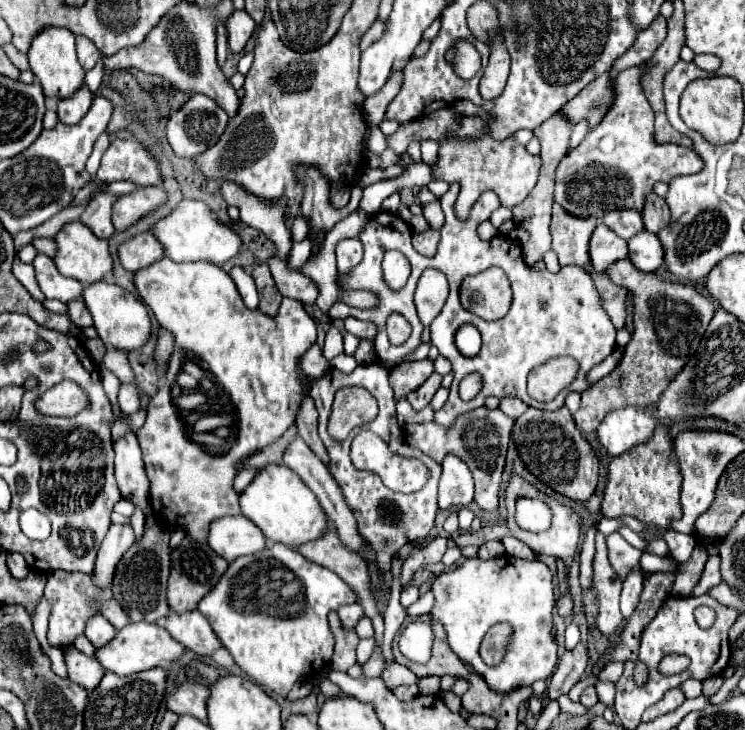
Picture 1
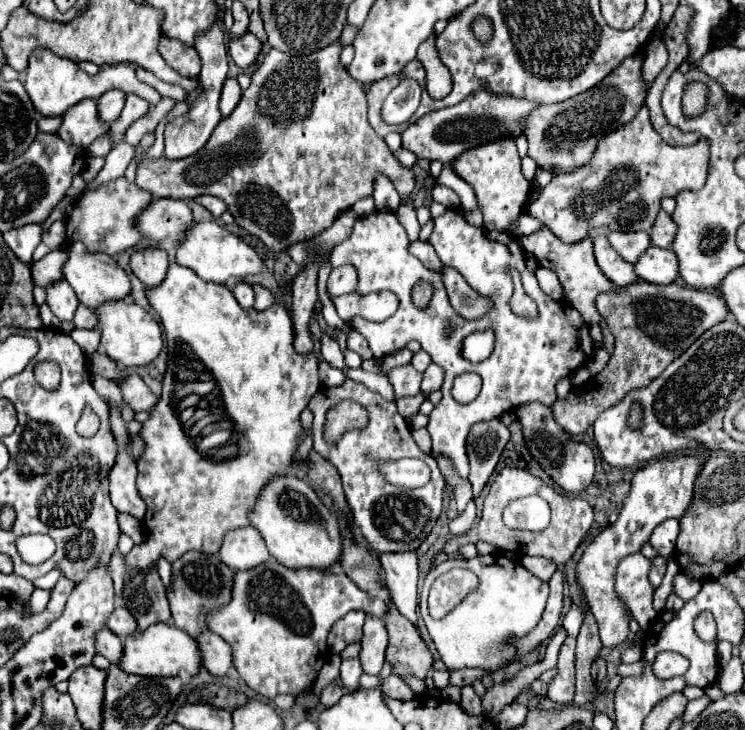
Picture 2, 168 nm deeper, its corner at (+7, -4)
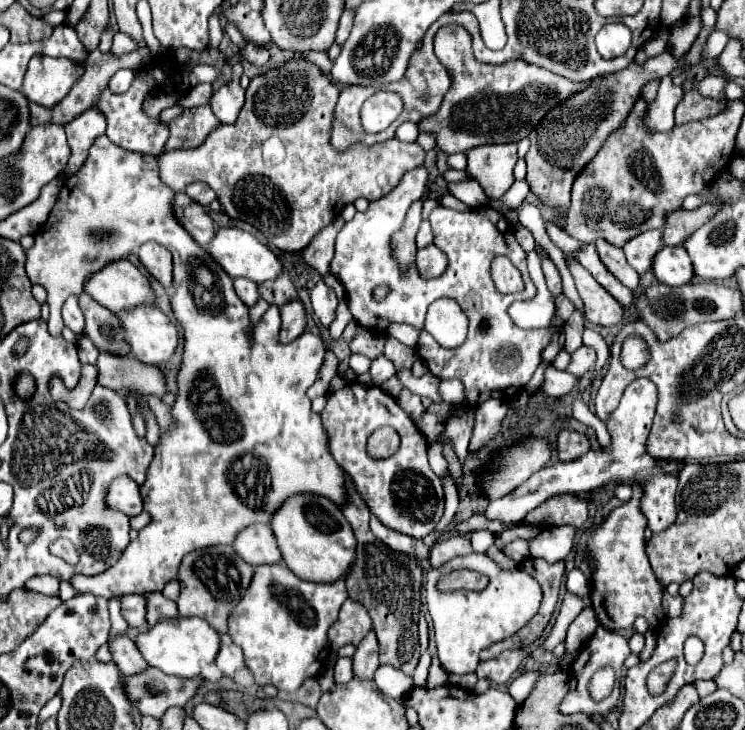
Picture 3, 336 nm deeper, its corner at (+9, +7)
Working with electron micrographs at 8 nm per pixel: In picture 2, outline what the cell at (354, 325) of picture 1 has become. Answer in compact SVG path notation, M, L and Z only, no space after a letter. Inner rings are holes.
M355 330L349 332L349 336L347 336L347 348L353 350L353 352L357 352L363 360L373 358L373 352L371 352L367 340L363 336L359 336L359 332L355 332Z

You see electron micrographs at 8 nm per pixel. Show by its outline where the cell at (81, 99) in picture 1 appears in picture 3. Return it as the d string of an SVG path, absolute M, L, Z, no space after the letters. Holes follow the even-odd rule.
M91 107L87 111L83 111L79 117L75 117L71 123L65 125L65 133L67 133L67 141L71 145L71 159L69 165L65 169L67 175L75 173L83 161L87 159L89 147L93 145L93 141L105 133L105 117L101 117L101 111L97 107Z

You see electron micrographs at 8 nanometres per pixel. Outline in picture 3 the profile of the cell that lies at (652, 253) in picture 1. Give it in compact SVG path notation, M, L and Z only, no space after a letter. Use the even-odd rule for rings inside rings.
M661 247L657 251L657 257L653 257L653 269L655 277L665 285L685 285L693 277L693 265L687 255L687 251L677 247Z

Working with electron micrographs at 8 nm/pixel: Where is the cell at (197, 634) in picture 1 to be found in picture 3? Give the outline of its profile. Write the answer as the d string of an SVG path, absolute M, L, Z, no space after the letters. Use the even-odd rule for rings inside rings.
M221 633L221 649L219 649L215 663L223 671L223 675L227 675L227 677L231 677L237 669L245 667L243 651L233 643L233 639L229 639L227 633Z

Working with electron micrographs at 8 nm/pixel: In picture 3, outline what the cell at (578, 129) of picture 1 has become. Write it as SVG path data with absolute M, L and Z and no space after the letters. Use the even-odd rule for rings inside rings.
M526 179L516 180L509 191L499 201L493 201L490 206L502 213L507 208L514 210L524 201L529 191Z

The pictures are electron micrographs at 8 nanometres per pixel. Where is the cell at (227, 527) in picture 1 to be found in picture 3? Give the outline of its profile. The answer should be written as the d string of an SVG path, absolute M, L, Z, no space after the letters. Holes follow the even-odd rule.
M249 525L241 529L241 533L237 533L237 541L233 541L233 549L237 549L237 555L253 567L281 561L279 547L269 525Z

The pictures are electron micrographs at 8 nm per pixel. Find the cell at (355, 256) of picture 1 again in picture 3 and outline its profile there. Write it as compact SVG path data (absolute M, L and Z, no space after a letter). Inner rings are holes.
M323 281L317 283L311 291L311 303L313 303L313 311L319 317L319 321L329 327L329 323L335 317L335 307L337 307L337 295L331 287L327 287Z

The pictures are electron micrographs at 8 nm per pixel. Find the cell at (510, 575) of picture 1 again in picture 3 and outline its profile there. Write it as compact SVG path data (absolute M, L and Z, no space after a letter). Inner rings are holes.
M469 553L465 557L455 557L441 567L429 567L425 573L427 579L427 607L433 619L437 653L443 669L447 673L473 673L479 663L479 653L489 645L515 635L527 621L539 611L541 603L541 587L539 583L521 569L501 569L489 555L485 553ZM451 569L473 569L489 577L489 585L483 591L455 591L443 595L437 591L437 579L441 573L449 573Z

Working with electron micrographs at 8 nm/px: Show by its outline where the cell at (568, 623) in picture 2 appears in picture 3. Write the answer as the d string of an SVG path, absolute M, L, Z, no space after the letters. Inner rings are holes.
M573 569L567 573L567 591L581 599L589 595L589 579L581 569Z

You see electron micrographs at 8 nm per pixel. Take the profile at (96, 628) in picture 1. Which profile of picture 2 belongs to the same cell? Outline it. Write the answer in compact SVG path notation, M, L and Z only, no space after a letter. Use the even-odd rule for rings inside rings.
M103 630L99 632L99 640L95 642L97 646L97 654L103 654L109 662L119 664L121 656L123 656L123 642L119 636L115 636L111 630Z

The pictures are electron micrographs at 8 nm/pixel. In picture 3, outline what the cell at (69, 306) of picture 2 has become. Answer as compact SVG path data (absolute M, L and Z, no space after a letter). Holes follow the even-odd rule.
M67 297L65 305L63 305L63 321L65 325L73 331L73 333L81 333L83 331L83 313L77 305L79 297Z

